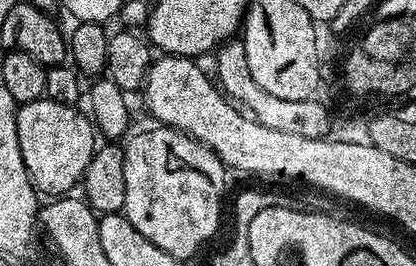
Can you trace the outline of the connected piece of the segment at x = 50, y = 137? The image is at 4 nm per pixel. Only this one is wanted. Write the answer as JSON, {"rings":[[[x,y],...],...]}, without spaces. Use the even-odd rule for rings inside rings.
{"rings":[[[46,97],[18,105],[19,152],[23,152],[23,164],[33,181],[33,189],[42,195],[65,196],[76,191],[73,189],[76,186],[78,189],[87,172],[87,164],[91,164],[91,156],[99,142],[88,113],[81,111],[80,114],[79,111],[77,106],[59,104]]]}

